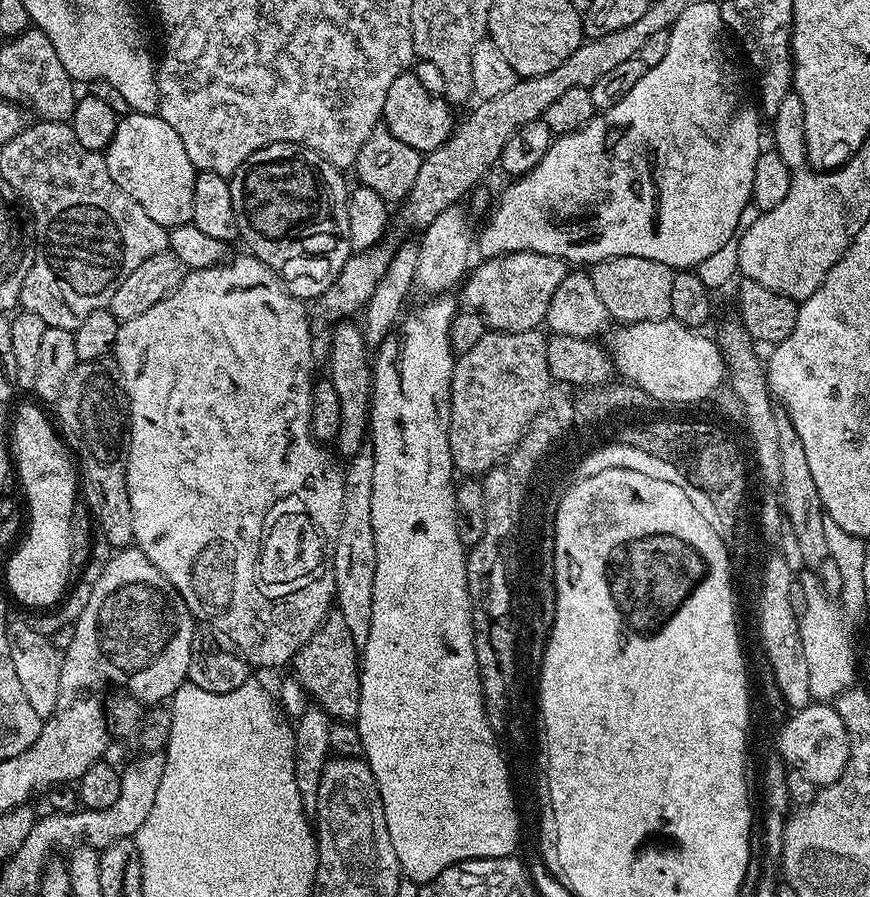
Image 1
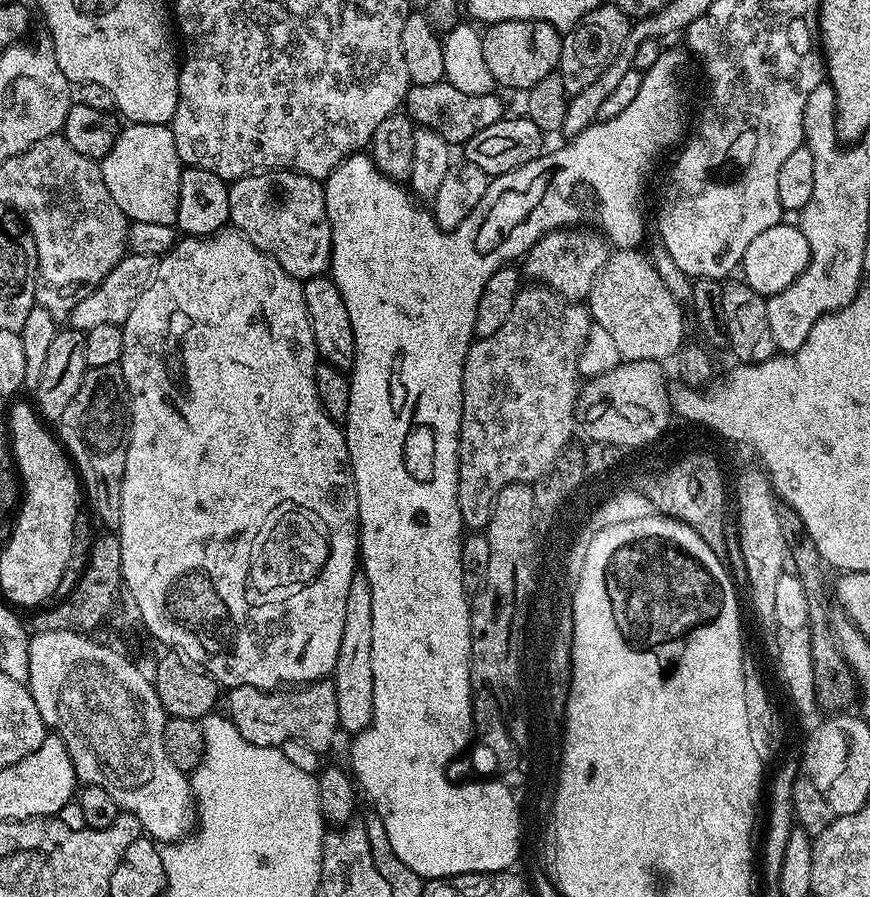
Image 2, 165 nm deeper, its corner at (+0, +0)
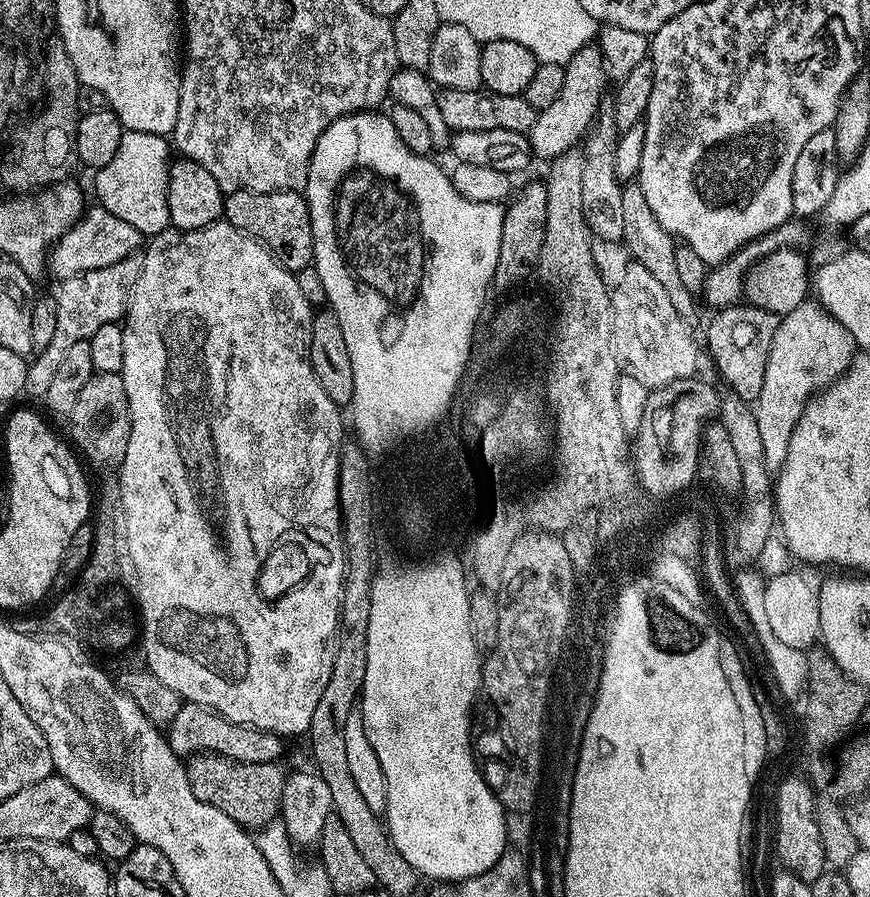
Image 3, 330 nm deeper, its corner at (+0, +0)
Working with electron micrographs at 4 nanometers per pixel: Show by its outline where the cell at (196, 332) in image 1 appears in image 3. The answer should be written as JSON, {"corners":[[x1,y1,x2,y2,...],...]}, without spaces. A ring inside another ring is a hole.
{"corners":[[221,218,215,224,199,228,198,230,190,230,189,232,181,232,178,228,168,227,165,232,159,232,154,237,147,241,146,247,142,252,142,259,140,261,140,277,138,282,132,288,132,298,128,301,128,310,126,319,123,321,122,327,124,329,124,341,126,342,126,358,122,358,122,366,124,371,122,373,124,378,124,389,126,390,126,398,128,399,128,409,130,410,130,442,126,446,126,458,120,463,120,480,121,480,121,498,120,508,124,512,125,526,124,534,126,542,128,543,129,558,128,564,136,571,136,591,134,592,135,603,138,604,144,600,144,604,138,608,138,615,144,619,144,652,148,655,148,664,146,664,147,671,153,672,162,683,170,690,174,690,189,704,201,704,207,708,213,708,218,714,222,714,230,721,231,724,247,724,249,728,261,728,264,732,275,732,281,738,289,738,288,736,303,737,310,726,310,718,314,718,314,709,318,706,318,698,322,698,322,690,326,690,326,682,330,682,330,670,334,670,334,654,336,653,336,634,340,626,340,599,344,593,344,534,342,531,342,521,340,519,340,446,345,443,346,436,344,436,344,424,346,428,346,420,340,417,341,409,334,402,330,402,330,398,326,398,326,390,322,390,322,386,318,386,318,378,314,374,314,370,310,366,310,330,312,329,312,318,314,315,313,305,306,302,306,298,302,298,302,290,298,290,298,282,295,275,289,272,276,260,276,257,260,243,259,240,254,240,252,237,246,235,244,232,239,232,233,224,229,224,227,220],[148,248,148,249,147,249],[296,520,296,522,294,522],[300,526,300,530,294,530,292,538,300,540,306,548,306,554,310,556,310,560,318,560,318,556,322,554,316,552,318,548,314,546,314,538,318,538,318,542,334,542,334,580,332,580,332,592,328,588,328,594,324,594,324,570,320,572,318,562,314,564,314,578,308,580,310,586,314,586,312,590,302,590,300,594,276,594,276,598,264,598,260,594,258,588,258,572,262,562,262,550,270,550,270,542,294,528],[312,526,320,526,316,532,312,532],[300,532,300,534,298,534],[318,554,318,556,316,556]]}

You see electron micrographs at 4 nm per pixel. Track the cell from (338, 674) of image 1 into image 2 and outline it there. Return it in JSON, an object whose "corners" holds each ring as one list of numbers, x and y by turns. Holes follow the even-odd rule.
{"corners":[[331,679,314,680,303,686,287,690,265,690,254,686,238,686,227,689,228,709,226,715,232,725,254,746,280,748,287,740,304,743,310,750,325,754,341,731,338,722,338,694]]}

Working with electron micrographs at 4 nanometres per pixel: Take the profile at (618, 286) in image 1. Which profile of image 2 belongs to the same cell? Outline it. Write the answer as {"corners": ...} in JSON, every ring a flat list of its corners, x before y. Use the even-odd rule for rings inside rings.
{"corners":[[621,248,613,251,609,255,608,261,604,269,598,274,598,278,594,282,594,286,590,290,586,301,586,307,592,313,592,319,595,324,602,326,606,330,606,334,610,334,610,339,614,341,614,346,618,346,618,354,624,360,658,360,661,362,667,361,667,356,675,357,681,349,681,345,685,343,686,336,684,336,684,312,681,301,674,298,674,294,670,294,670,290,666,290,666,282,662,282,662,278,658,274,655,263,651,259,648,260,636,248]]}

